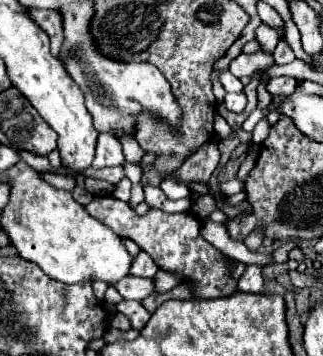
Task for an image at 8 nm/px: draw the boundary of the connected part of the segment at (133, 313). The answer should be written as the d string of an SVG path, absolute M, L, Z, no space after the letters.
M121 300L116 305L117 311L125 314L129 320L131 320L131 324L133 324L133 328L137 326L139 330L147 324L147 320L149 320L149 312L139 304L138 301L134 300Z

